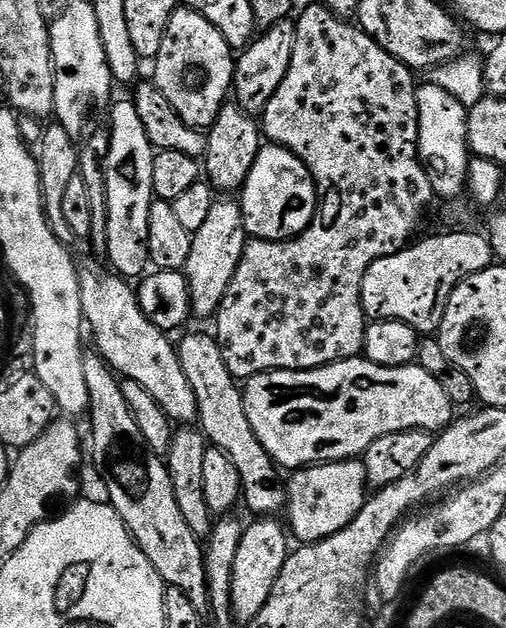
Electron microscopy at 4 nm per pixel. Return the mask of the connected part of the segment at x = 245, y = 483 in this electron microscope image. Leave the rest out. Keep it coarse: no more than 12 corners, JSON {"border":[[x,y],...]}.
{"border":[[211,334],[179,340],[198,426],[238,469],[256,517],[286,507],[276,462],[250,429],[241,384]]}

